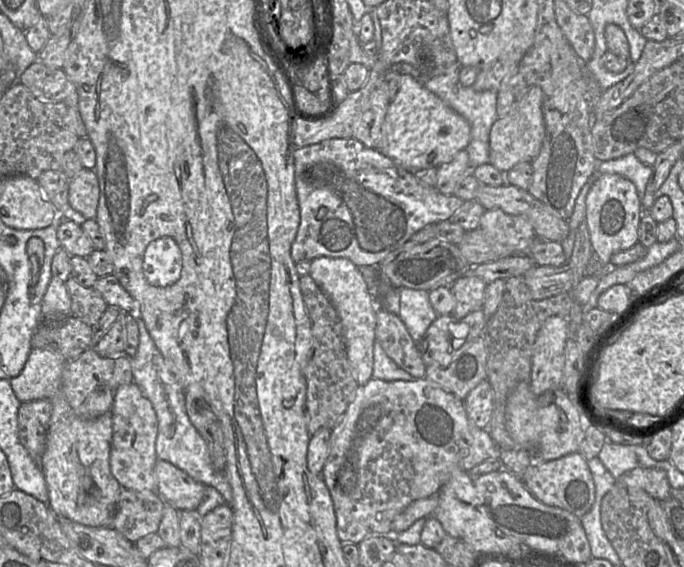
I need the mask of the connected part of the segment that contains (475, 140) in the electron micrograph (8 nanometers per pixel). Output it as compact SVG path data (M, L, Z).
M401 62L392 66L391 70L397 71L400 75L407 74L414 77L428 91L437 96L450 108L462 116L470 125L471 140L467 148L470 157L471 169L483 164L489 164L489 140L490 131L497 121L497 93L494 91L476 91L472 87L465 87L459 82L458 70L449 70L446 73L433 78L425 78L412 65Z

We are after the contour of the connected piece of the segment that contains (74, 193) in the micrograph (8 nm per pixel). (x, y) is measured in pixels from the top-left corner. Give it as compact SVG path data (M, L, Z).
M82 168L70 179L68 203L86 220L95 219L99 202L99 183L93 169Z

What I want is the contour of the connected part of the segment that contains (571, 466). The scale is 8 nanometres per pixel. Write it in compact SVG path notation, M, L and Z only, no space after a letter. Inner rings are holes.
M579 452L529 467L526 469L523 481L539 501L567 510L578 518L587 514L595 501L595 483L588 460Z

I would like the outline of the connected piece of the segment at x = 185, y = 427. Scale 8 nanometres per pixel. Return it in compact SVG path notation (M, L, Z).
M136 317L139 326L139 345L131 359L133 383L153 405L158 420L156 454L159 460L172 463L206 487L214 487L223 496L224 502L231 505L232 490L224 472L215 470L212 465L208 445L191 423L186 409L184 389L171 366L165 361L146 329L144 321Z

